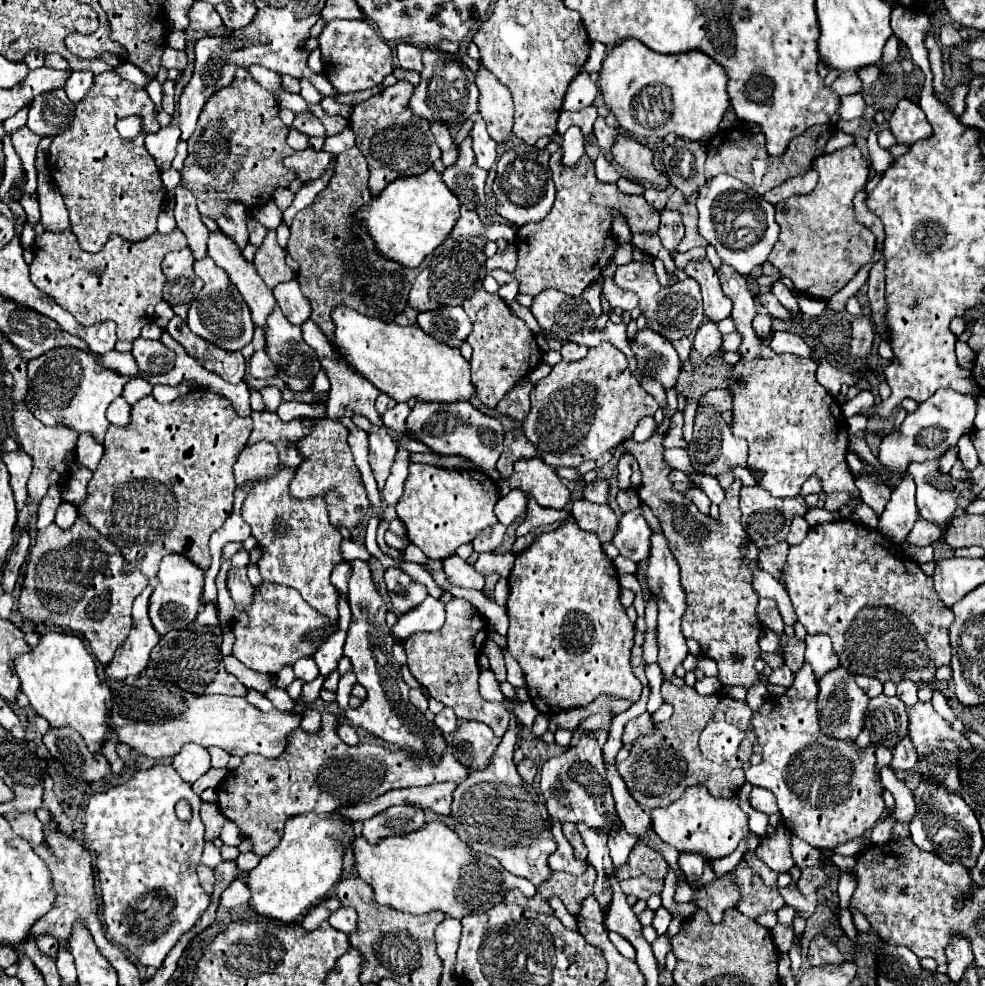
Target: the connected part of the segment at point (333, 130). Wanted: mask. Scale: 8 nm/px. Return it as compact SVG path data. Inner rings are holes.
M309 104L309 110L323 122L325 130L327 130L327 136L333 136L333 134L339 134L345 126L347 126L347 118L343 116L327 116L319 104Z

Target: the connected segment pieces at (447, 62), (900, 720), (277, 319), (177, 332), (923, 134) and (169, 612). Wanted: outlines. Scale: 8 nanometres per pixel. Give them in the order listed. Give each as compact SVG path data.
M425 50L423 66L425 68L421 72L421 84L415 88L409 102L413 114L429 120L431 124L445 124L453 132L459 130L465 120L479 108L479 88L475 84L475 74L461 62L451 60L449 52L443 50Z
M879 694L877 698L869 700L865 712L865 730L871 736L875 746L885 746L893 750L897 742L909 736L909 716L905 704L895 696L889 698Z
M275 306L275 310L269 314L267 318L267 330L265 330L265 340L267 340L267 356L271 358L271 362L277 368L277 376L295 392L303 392L313 384L315 374L319 372L321 364L319 358L315 354L315 350L303 340L301 336L301 328L293 326L279 310L279 306Z
M173 316L165 330L187 350L189 356L193 356L207 370L217 372L221 378L225 378L231 384L237 384L243 380L246 364L241 351L231 352L221 350L219 346L213 346L211 342L193 334L187 322L179 316Z
M903 98L891 120L889 128L899 144L913 144L917 140L925 140L931 136L931 124L925 118L925 112L919 108L919 104L911 102L909 98Z
M169 554L161 560L157 586L149 600L149 618L159 634L167 634L169 630L181 630L197 616L201 608L201 594L203 594L203 570L197 568L189 558L183 554Z

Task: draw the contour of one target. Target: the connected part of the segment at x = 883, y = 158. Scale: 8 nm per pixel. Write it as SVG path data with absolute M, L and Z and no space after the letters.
M869 131L867 138L867 148L871 164L876 173L882 174L893 162L889 151L882 149L878 144L877 134Z

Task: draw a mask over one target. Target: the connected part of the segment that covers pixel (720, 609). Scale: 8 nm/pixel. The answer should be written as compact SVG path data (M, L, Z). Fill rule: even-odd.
M651 436L641 444L627 440L627 452L637 458L643 472L639 498L659 518L661 528L669 538L669 548L681 568L681 584L687 592L687 610L681 624L685 638L697 640L703 654L717 662L717 678L723 686L757 686L761 682L761 674L753 664L761 654L759 636L763 626L755 612L759 596L753 590L753 574L759 570L761 550L751 542L739 520L741 480L737 478L727 490L727 496L721 502L719 518L711 518L709 514L701 514L697 506L681 492L671 490L671 482L667 480L667 472L671 468L663 460L661 436ZM745 544L747 554L743 554Z

